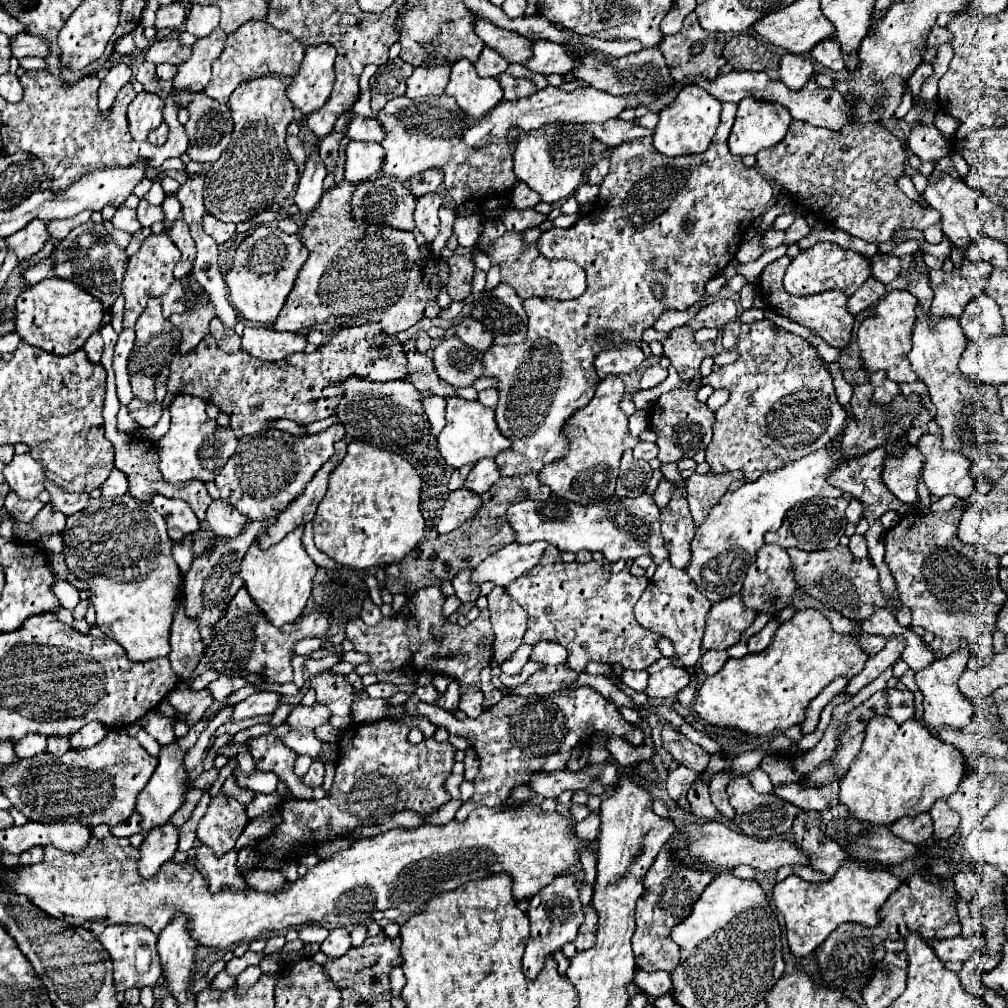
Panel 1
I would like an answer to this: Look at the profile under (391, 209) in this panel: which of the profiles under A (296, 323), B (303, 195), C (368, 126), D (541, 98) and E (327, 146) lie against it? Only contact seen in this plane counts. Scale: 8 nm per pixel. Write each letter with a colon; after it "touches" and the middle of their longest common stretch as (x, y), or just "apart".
A: touches (372, 222)
B: apart
C: apart
D: touches (393, 177)
E: apart

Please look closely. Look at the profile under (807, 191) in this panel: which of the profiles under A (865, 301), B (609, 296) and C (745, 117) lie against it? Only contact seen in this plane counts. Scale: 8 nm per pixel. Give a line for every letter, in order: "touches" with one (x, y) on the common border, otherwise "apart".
A: apart
B: touches (768, 180)
C: touches (776, 143)

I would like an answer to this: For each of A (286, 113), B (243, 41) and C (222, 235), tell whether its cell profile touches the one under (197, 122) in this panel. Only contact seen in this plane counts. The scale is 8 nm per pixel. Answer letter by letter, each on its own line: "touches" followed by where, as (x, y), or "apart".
A: touches (231, 133)
B: touches (213, 98)
C: apart

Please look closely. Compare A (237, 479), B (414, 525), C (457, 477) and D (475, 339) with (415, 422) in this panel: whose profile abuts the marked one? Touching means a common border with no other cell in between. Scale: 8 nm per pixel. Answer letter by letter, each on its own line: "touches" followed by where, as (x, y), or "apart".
A: touches (344, 430)
B: touches (364, 442)
C: apart
D: apart

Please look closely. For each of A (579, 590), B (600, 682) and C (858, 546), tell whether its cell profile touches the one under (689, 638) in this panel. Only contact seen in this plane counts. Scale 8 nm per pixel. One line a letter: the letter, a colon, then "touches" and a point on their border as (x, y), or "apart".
A: touches (639, 621)
B: apart
C: apart

